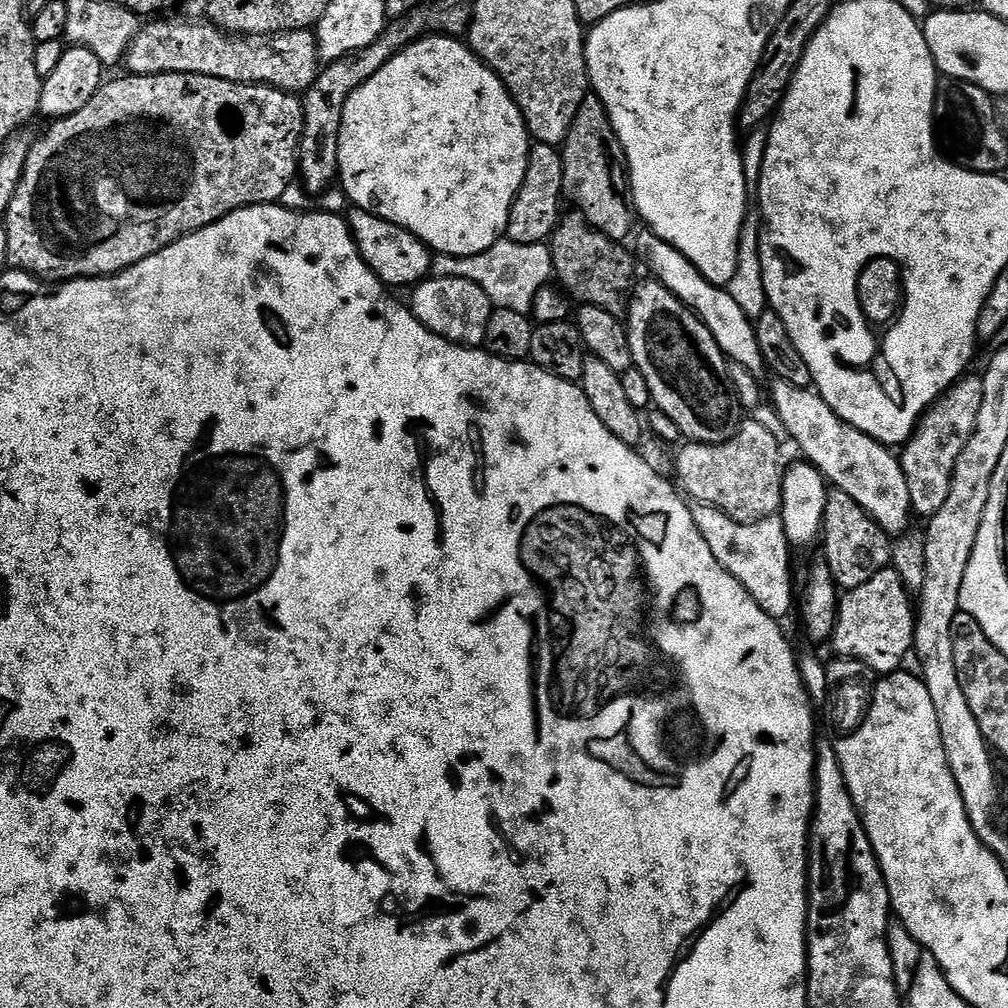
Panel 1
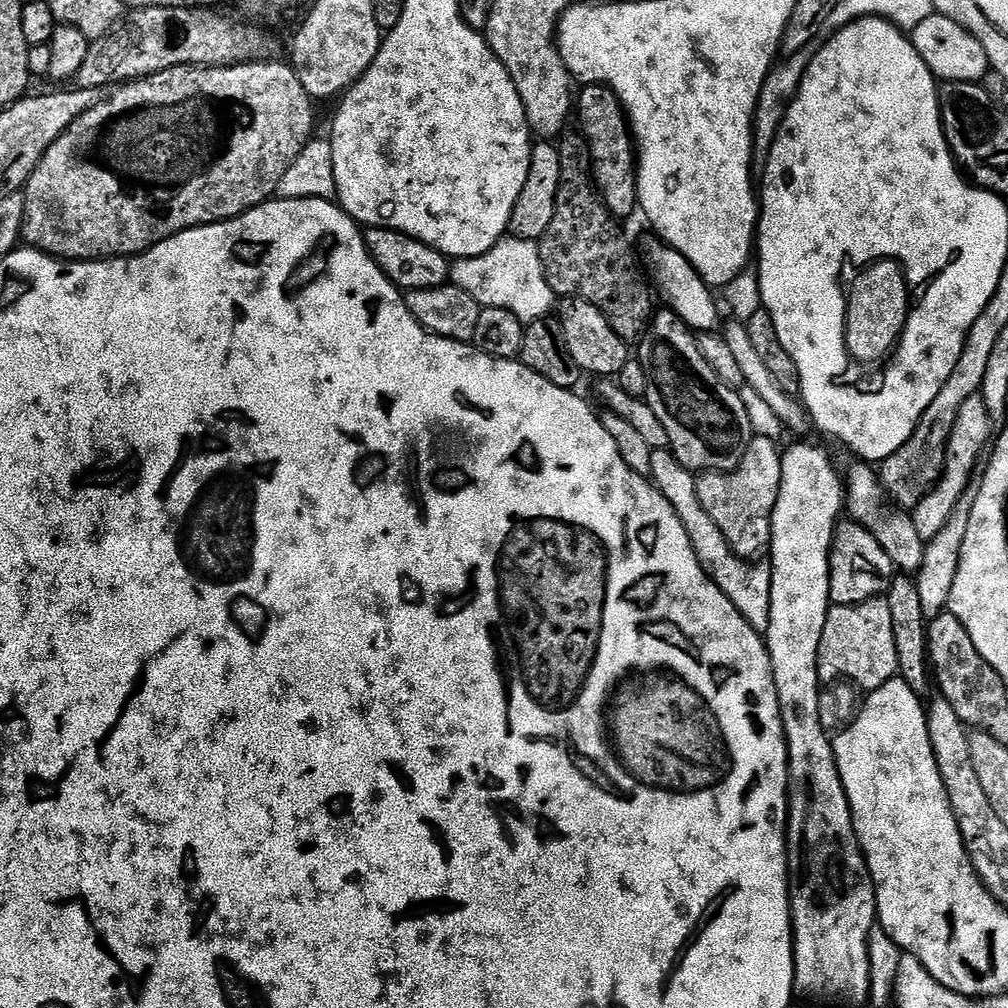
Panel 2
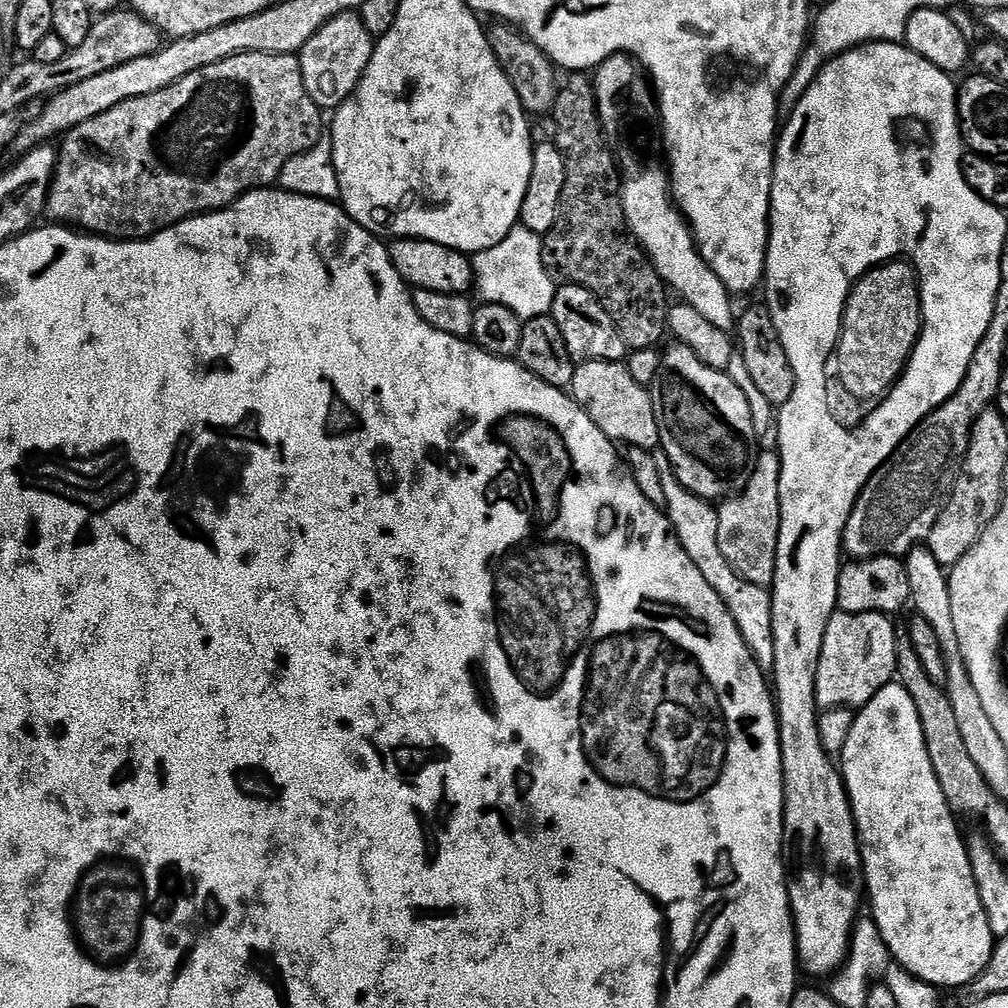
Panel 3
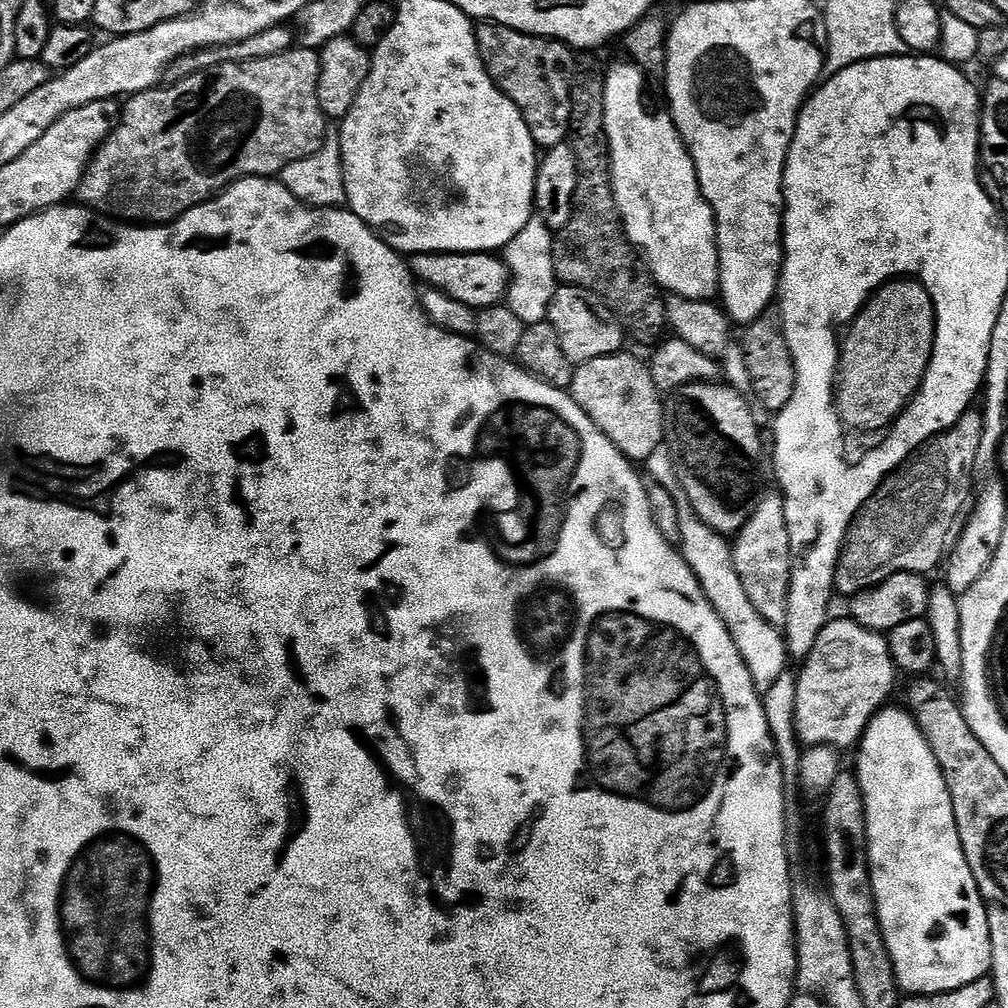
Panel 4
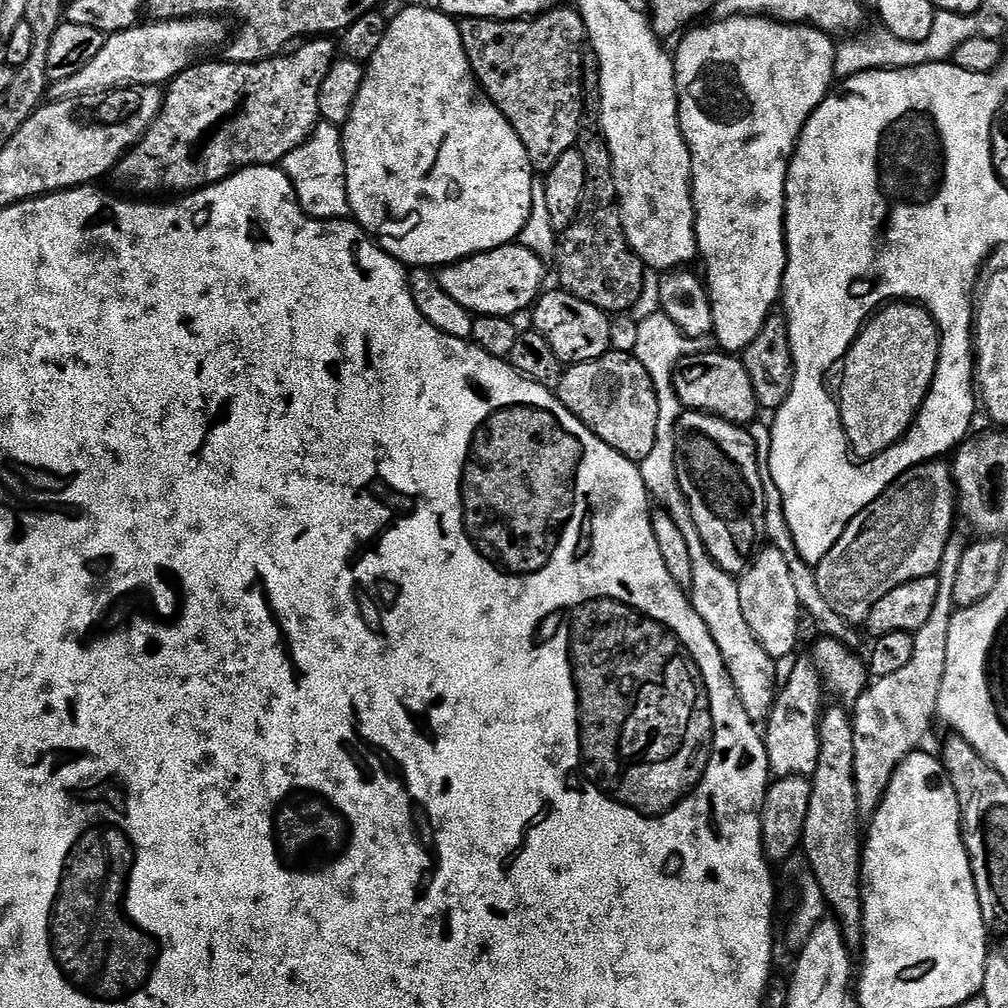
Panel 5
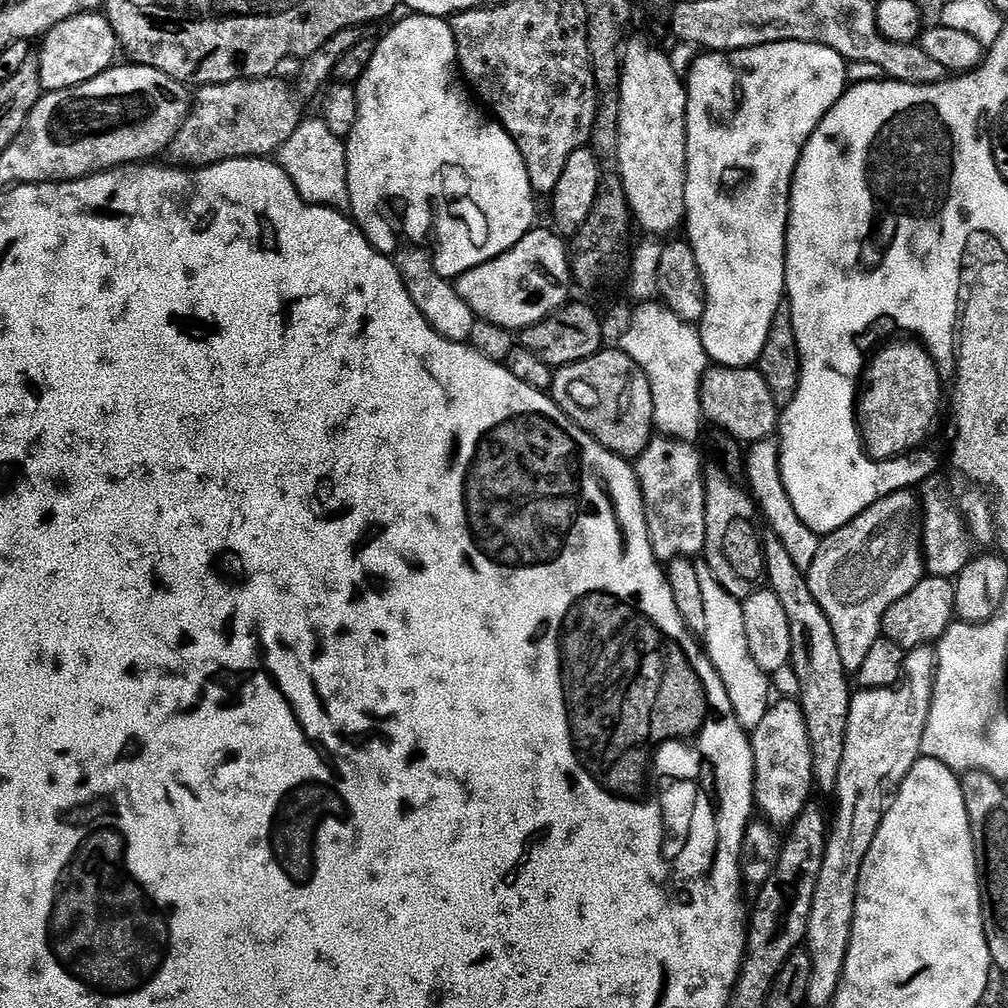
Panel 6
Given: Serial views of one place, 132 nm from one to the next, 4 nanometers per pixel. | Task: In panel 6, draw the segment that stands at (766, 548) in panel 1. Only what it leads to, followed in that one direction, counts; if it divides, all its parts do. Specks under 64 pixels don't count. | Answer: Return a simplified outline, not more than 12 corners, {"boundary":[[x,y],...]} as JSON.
{"boundary":[[711,574],[702,644],[745,730],[766,718],[769,673],[746,638],[744,605]]}

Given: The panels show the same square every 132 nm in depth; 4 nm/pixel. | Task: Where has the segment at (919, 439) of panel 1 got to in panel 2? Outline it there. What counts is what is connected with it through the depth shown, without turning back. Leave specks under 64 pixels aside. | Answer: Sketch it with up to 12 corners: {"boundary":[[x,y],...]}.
{"boundary":[[983,395],[966,400],[936,487],[911,513],[933,540],[961,507],[993,439]]}

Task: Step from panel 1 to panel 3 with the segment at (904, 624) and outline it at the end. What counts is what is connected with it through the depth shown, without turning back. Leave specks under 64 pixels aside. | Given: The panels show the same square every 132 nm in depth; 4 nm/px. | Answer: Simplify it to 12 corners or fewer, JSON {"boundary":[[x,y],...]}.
{"boundary":[[836,611],[821,709],[859,710],[898,672],[893,617]]}

